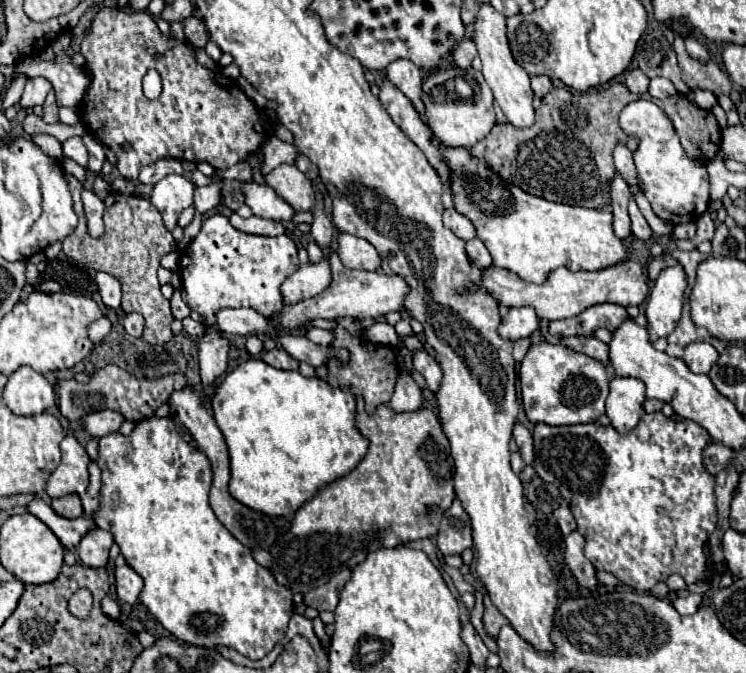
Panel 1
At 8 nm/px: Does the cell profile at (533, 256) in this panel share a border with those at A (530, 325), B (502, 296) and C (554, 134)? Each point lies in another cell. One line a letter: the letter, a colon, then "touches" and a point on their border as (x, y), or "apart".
A: apart
B: touches (556, 269)
C: touches (523, 189)

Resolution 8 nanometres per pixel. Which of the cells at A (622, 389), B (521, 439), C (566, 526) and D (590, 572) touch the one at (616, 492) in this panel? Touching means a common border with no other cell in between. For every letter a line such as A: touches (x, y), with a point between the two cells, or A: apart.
A: touches (629, 430)
B: touches (533, 449)
C: touches (571, 513)
D: touches (583, 550)

